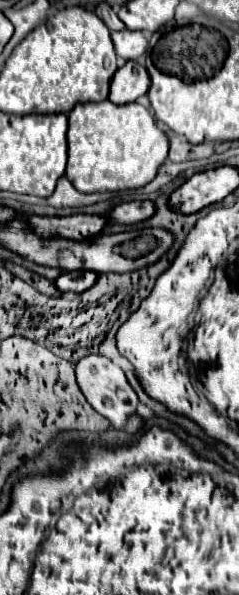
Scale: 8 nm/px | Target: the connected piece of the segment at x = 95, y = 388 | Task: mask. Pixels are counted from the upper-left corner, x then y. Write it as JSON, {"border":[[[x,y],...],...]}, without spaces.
{"border":[[[87,354],[83,360],[77,362],[77,382],[79,382],[79,388],[83,390],[87,402],[101,416],[105,416],[113,424],[113,428],[129,432],[129,434],[137,434],[141,430],[141,426],[129,426],[129,416],[137,410],[139,400],[137,400],[137,394],[131,390],[123,370],[113,360],[109,360],[107,356],[101,356],[101,354]]]}

